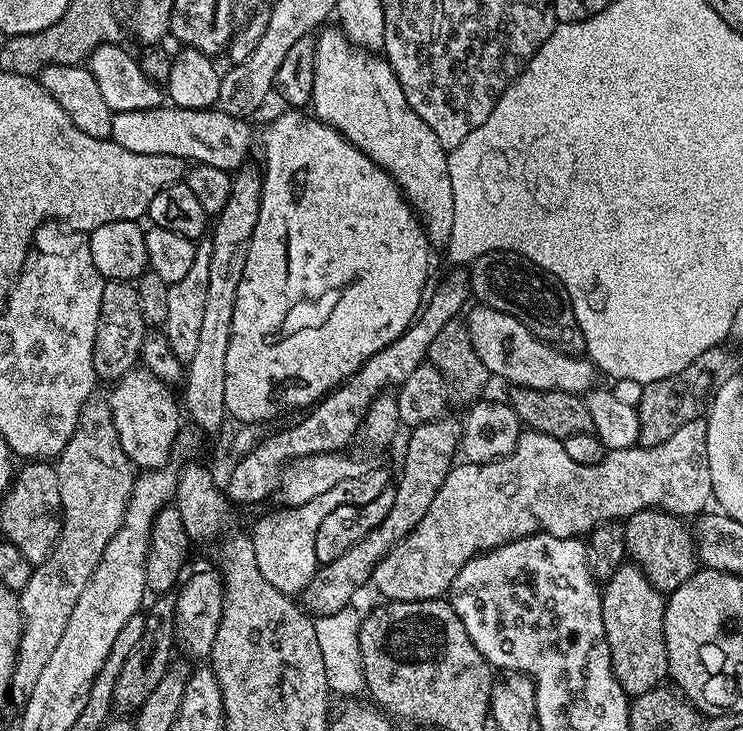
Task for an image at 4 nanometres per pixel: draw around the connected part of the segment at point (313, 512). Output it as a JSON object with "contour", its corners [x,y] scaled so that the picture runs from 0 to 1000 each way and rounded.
{"contour":[[[497,639],[487,654],[466,654],[466,659],[455,659],[439,676],[428,676],[428,681],[417,681],[406,692],[394,695],[384,694],[384,700],[371,700],[357,711],[346,714],[336,722],[336,732],[342,741],[342,763],[347,763],[347,780],[353,780],[353,791],[369,802],[369,807],[384,810],[386,815],[397,817],[408,810],[409,803],[423,791],[427,780],[425,759],[423,758],[423,736],[428,732],[428,720],[444,698],[455,698],[455,692],[472,689],[490,689],[495,684],[509,681],[514,670],[525,666],[525,651],[517,640]]]}

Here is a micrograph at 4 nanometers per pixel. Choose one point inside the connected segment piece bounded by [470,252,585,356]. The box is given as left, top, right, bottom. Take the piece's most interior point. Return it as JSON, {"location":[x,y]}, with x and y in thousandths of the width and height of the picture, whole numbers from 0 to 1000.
{"location":[677,384]}

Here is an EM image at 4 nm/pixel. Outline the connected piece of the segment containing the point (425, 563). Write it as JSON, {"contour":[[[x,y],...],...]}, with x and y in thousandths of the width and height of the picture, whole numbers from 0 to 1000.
{"contour":[[[948,572],[926,575],[918,583],[913,583],[913,588],[907,588],[907,594],[902,594],[902,599],[896,599],[896,605],[891,605],[886,610],[879,613],[857,610],[855,613],[838,613],[837,616],[818,616],[814,617],[813,624],[803,635],[795,635],[794,637],[783,637],[783,632],[773,632],[773,627],[767,627],[767,621],[762,621],[756,602],[747,602],[740,594],[729,594],[728,591],[701,590],[697,605],[685,624],[678,624],[674,629],[661,629],[653,635],[619,632],[604,643],[600,648],[600,659],[595,659],[595,670],[590,670],[590,676],[584,676],[584,687],[579,687],[579,698],[573,698],[573,703],[568,707],[568,714],[563,714],[563,720],[557,720],[557,725],[545,739],[530,746],[506,770],[498,789],[499,803],[506,803],[517,814],[515,819],[522,824],[530,821],[584,821],[596,817],[602,811],[604,802],[608,800],[611,791],[616,785],[616,780],[622,780],[622,774],[627,774],[627,769],[633,763],[638,763],[649,755],[657,755],[662,750],[669,750],[677,744],[685,744],[688,739],[701,739],[709,733],[721,733],[725,728],[734,728],[751,736],[762,736],[763,733],[781,736],[787,731],[795,729],[797,724],[805,717],[818,713],[838,714],[847,706],[859,703],[859,698],[869,698],[871,695],[888,695],[894,700],[900,700],[917,709],[927,709],[926,706],[931,706],[930,709],[941,707],[952,696],[948,694],[953,688],[957,691],[961,684],[958,661],[956,659],[956,632],[950,621],[952,581],[952,573]]]}

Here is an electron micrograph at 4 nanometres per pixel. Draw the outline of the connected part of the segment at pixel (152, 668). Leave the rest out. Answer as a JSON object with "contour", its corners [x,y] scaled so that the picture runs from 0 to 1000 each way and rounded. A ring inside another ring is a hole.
{"contour":[[[215,813],[209,817],[205,828],[201,825],[194,843],[191,873],[175,889],[175,900],[170,900],[170,911],[159,922],[159,933],[153,938],[152,964],[157,970],[178,969],[187,971],[202,955],[202,948],[210,943],[213,933],[218,933],[218,922],[223,922],[226,910],[233,907],[231,885],[238,885],[237,874],[237,818],[231,813]]]}

